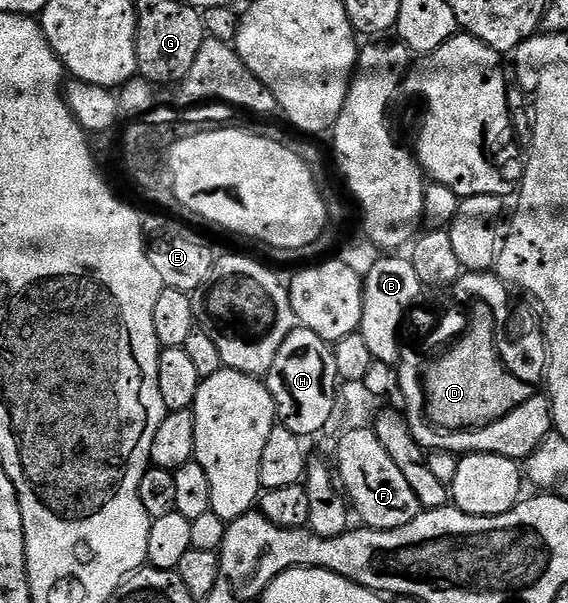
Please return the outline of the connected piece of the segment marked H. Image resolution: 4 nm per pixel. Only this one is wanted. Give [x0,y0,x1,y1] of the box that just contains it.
[267,325,339,437]

